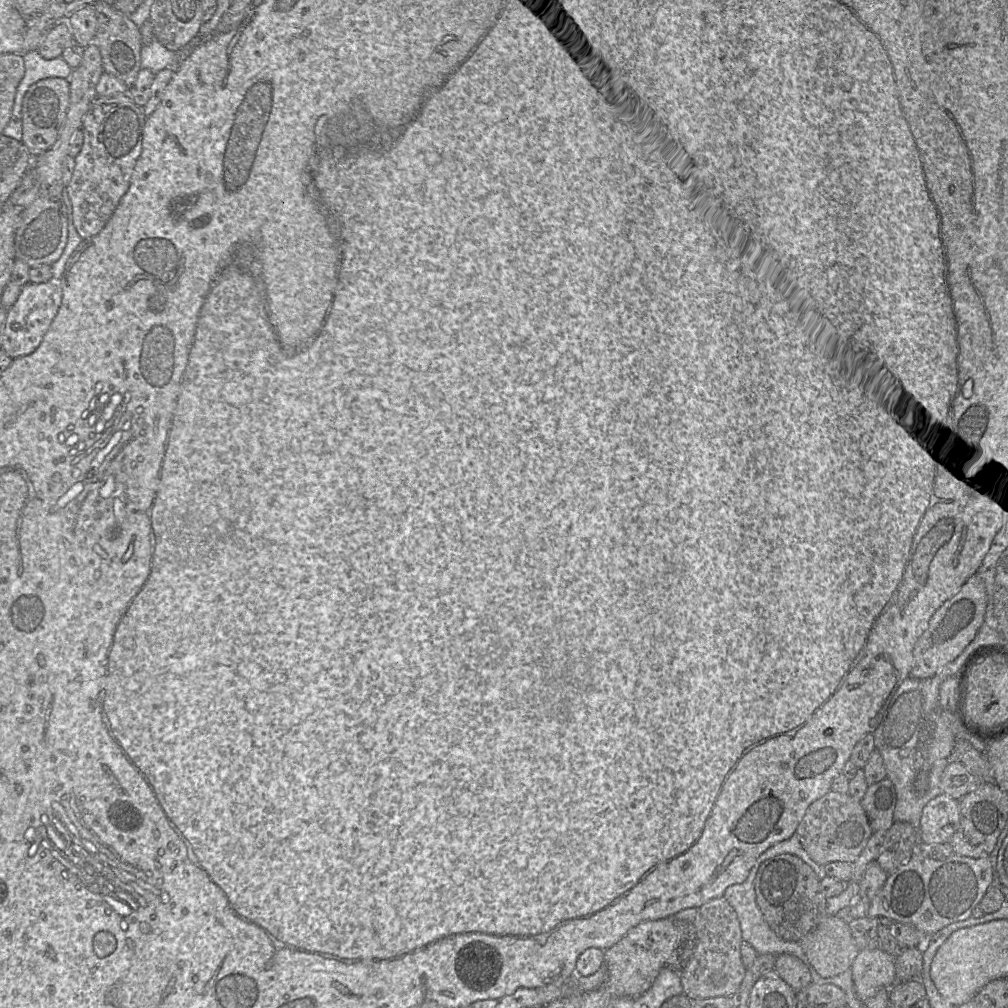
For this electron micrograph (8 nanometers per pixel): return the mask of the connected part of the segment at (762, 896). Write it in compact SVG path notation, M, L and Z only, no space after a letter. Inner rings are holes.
M779 854L760 865L754 881L756 902L766 922L779 937L800 942L827 916L827 898L821 892L820 881L813 869L793 854Z

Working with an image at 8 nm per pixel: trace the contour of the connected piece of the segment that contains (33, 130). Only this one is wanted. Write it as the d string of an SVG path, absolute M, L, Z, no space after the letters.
M45 78L28 88L22 102L21 141L32 157L43 154L56 142L66 118L69 101L69 79Z

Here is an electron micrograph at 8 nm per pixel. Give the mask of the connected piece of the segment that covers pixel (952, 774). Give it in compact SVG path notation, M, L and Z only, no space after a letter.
M952 760L942 773L941 789L943 793L959 800L967 793L974 791L980 782L964 764Z

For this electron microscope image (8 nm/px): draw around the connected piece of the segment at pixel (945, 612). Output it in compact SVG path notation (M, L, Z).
M973 574L959 592L933 614L928 628L917 640L913 650L910 676L926 679L934 676L944 665L953 661L974 639L984 622L987 608L987 593L980 576Z

